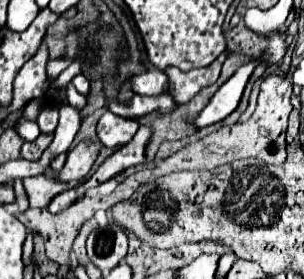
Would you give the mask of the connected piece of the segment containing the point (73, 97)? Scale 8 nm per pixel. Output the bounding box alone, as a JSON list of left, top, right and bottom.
[67,82,87,109]

